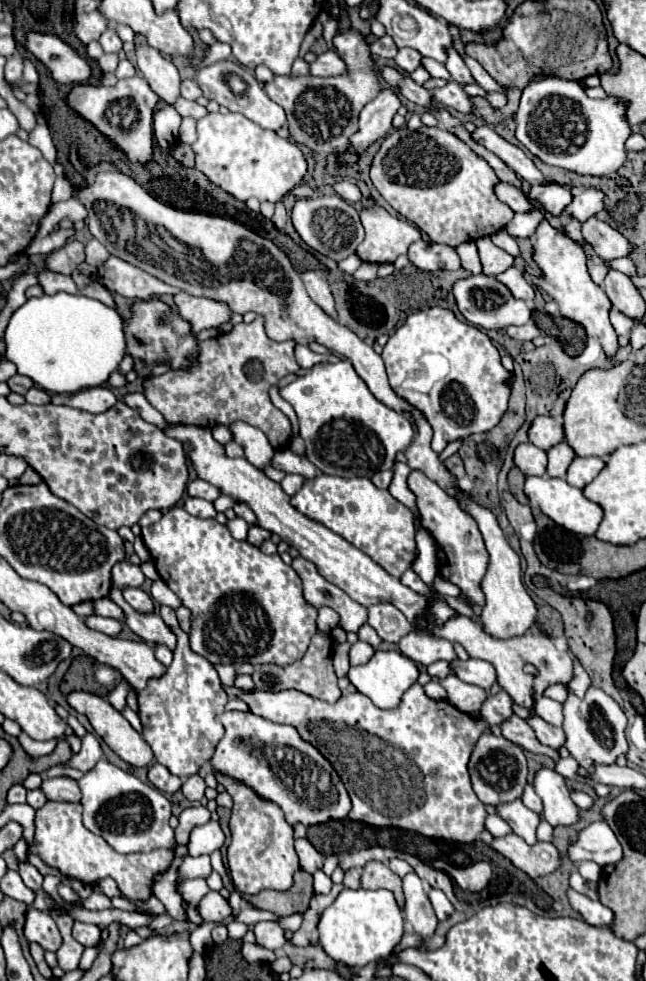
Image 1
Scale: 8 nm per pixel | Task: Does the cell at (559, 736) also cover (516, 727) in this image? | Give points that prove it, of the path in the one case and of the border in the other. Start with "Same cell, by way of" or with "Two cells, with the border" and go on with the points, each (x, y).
Two cells, with the border (527, 720), (527, 723), (533, 728), (533, 731), (535, 732), (536, 740), (539, 740), (543, 745), (548, 746), (548, 748), (557, 750)

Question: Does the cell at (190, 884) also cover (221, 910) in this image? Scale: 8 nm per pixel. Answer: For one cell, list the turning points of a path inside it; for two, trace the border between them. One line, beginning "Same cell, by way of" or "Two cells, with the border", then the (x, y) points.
Two cells, with the border (204, 922), (203, 919), (201, 919), (199, 912), (197, 911), (197, 905), (199, 904), (199, 901), (201, 901), (201, 899), (210, 890)

